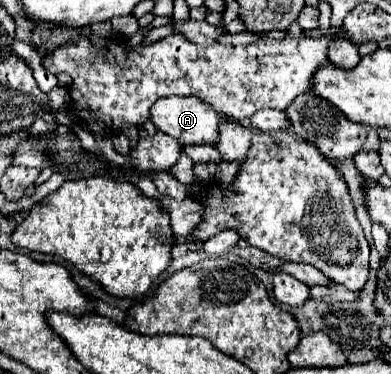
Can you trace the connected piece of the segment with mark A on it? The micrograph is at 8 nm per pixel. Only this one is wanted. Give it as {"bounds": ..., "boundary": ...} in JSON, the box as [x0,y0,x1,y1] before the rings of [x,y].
{"bounds":[150,97,222,145],"boundary":[[[164,97],[152,105],[150,121],[158,131],[174,137],[180,145],[200,145],[200,143],[214,145],[218,139],[218,125],[222,117],[218,117],[218,113],[214,113],[210,105],[202,103],[196,97]]]}

